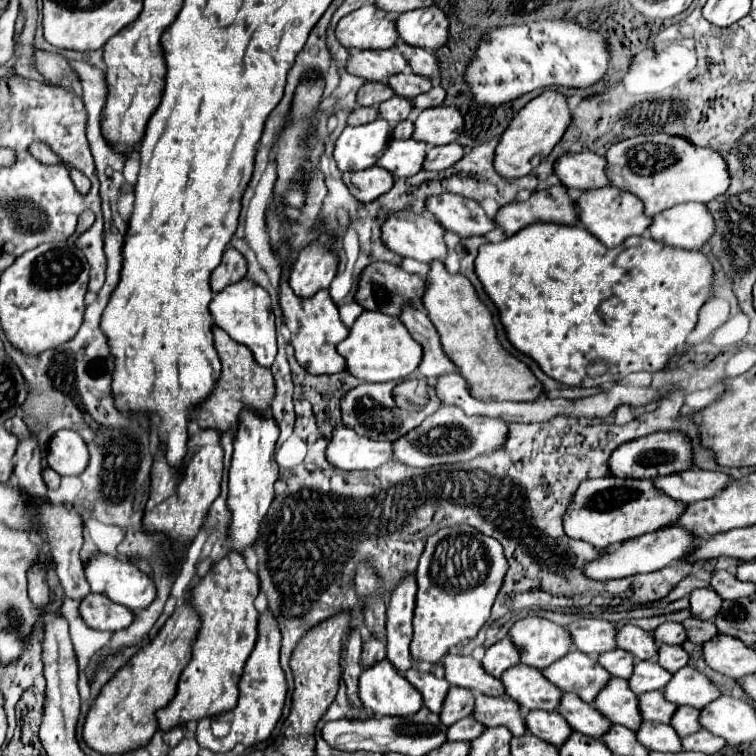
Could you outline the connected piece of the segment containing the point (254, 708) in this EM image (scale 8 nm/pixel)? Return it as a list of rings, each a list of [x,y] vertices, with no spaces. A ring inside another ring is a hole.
[[[267,611],[259,617],[259,637],[257,637],[255,649],[251,651],[251,655],[245,663],[245,673],[239,683],[239,703],[231,711],[225,711],[215,717],[205,717],[199,721],[197,743],[201,747],[205,747],[213,753],[225,753],[225,751],[231,751],[241,741],[245,747],[251,747],[255,743],[265,741],[273,733],[273,729],[283,713],[285,695],[287,695],[285,673],[279,665],[279,647],[281,647],[281,633],[279,633],[275,617],[269,615],[269,611]],[[217,719],[225,719],[231,723],[231,731],[225,737],[215,737],[211,731],[211,721],[217,721]]]

